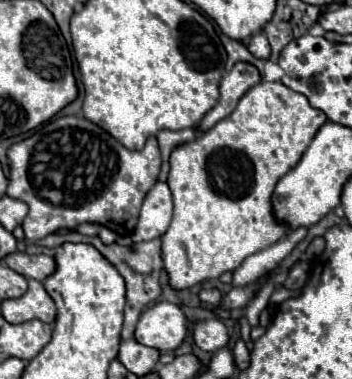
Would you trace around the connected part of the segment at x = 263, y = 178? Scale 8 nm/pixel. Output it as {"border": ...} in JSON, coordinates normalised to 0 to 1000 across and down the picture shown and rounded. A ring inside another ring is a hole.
{"border":[[[739,216],[682,259],[648,311],[489,401],[477,491],[494,522],[494,575],[460,623],[460,681],[489,760],[540,760],[619,734],[636,718],[659,718],[699,675],[773,649],[818,612],[818,596],[790,591],[773,559],[778,491],[858,417],[881,369],[926,317],[926,301],[886,285],[864,248],[824,237],[801,216]]]}

